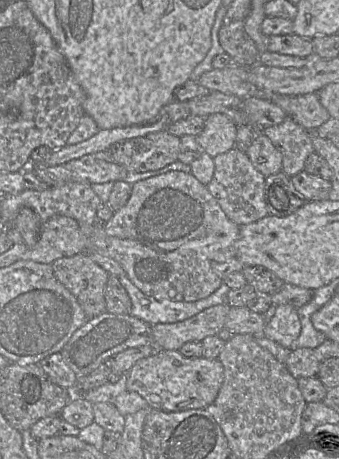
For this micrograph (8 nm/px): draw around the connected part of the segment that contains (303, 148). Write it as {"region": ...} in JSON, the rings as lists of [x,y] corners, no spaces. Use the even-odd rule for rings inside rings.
{"region":[[[292,118],[261,130],[282,154],[282,172],[293,177],[304,170],[307,157],[314,152],[309,131]]]}

